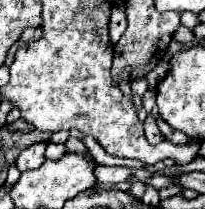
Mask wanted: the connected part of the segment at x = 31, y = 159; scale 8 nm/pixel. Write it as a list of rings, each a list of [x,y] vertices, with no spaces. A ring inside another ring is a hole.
[[[36,143],[36,145],[30,145],[28,149],[24,149],[20,153],[20,157],[16,159],[16,167],[20,171],[30,171],[30,169],[38,169],[46,159],[44,159],[44,149],[46,149],[46,143]]]

